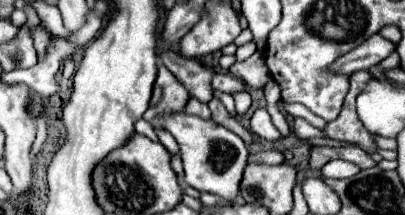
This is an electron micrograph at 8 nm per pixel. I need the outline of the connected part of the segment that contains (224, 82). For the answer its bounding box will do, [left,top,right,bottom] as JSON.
[212,74,246,94]

